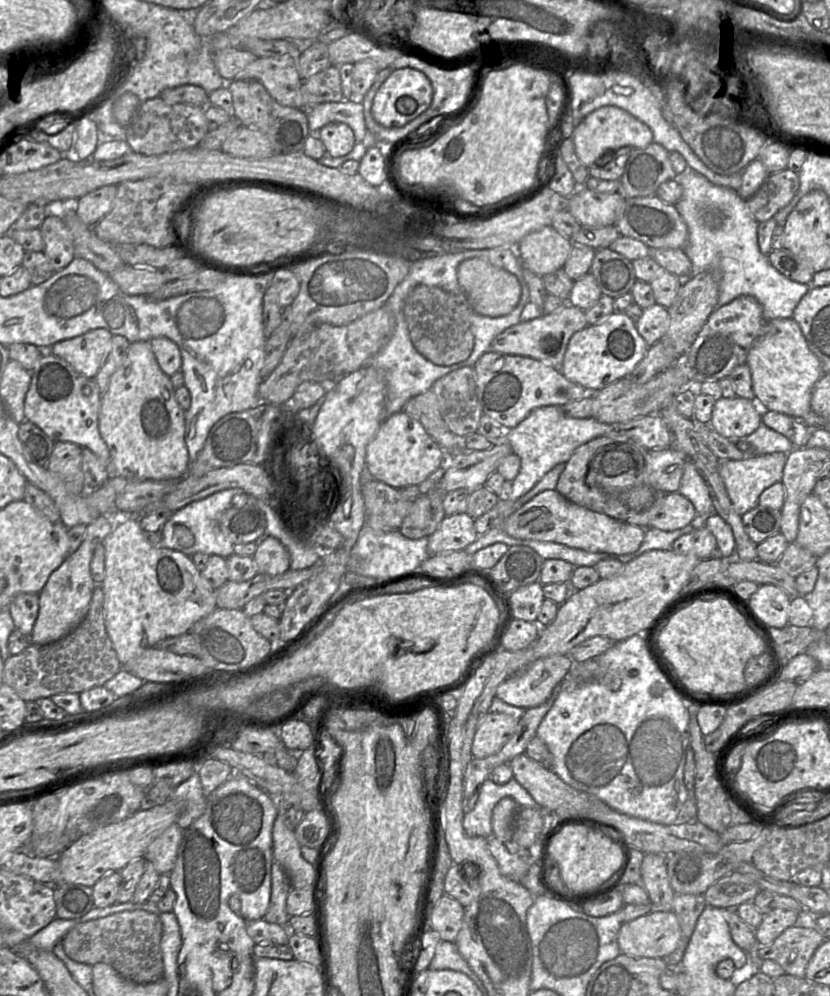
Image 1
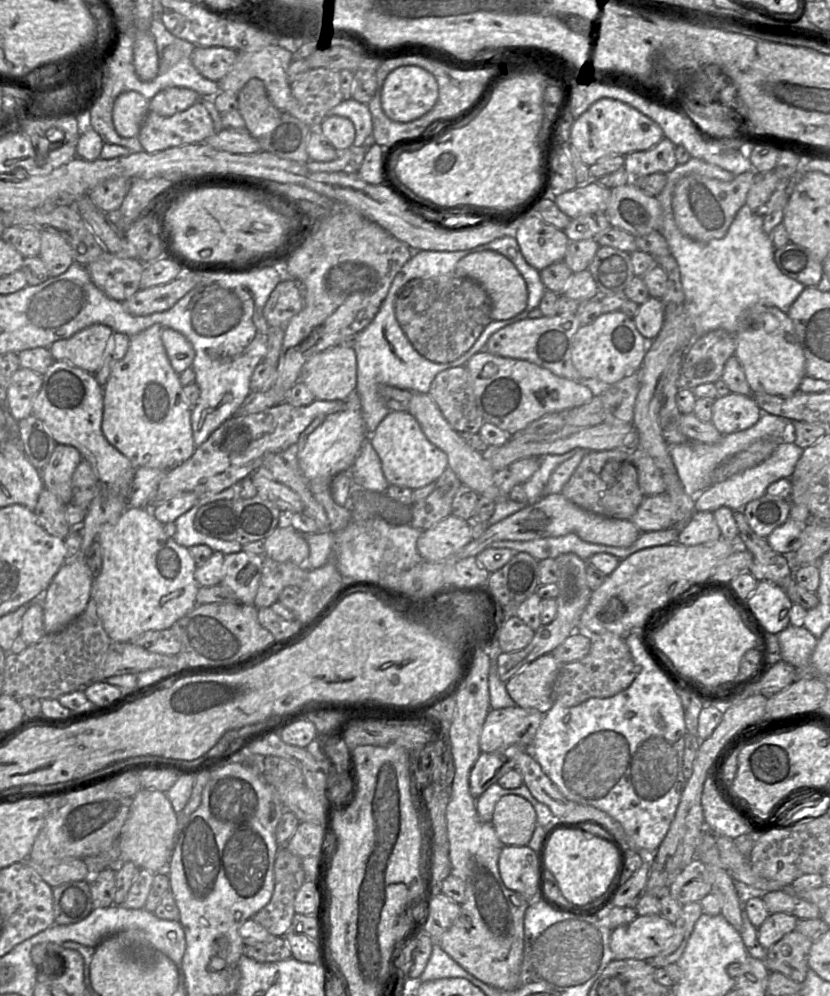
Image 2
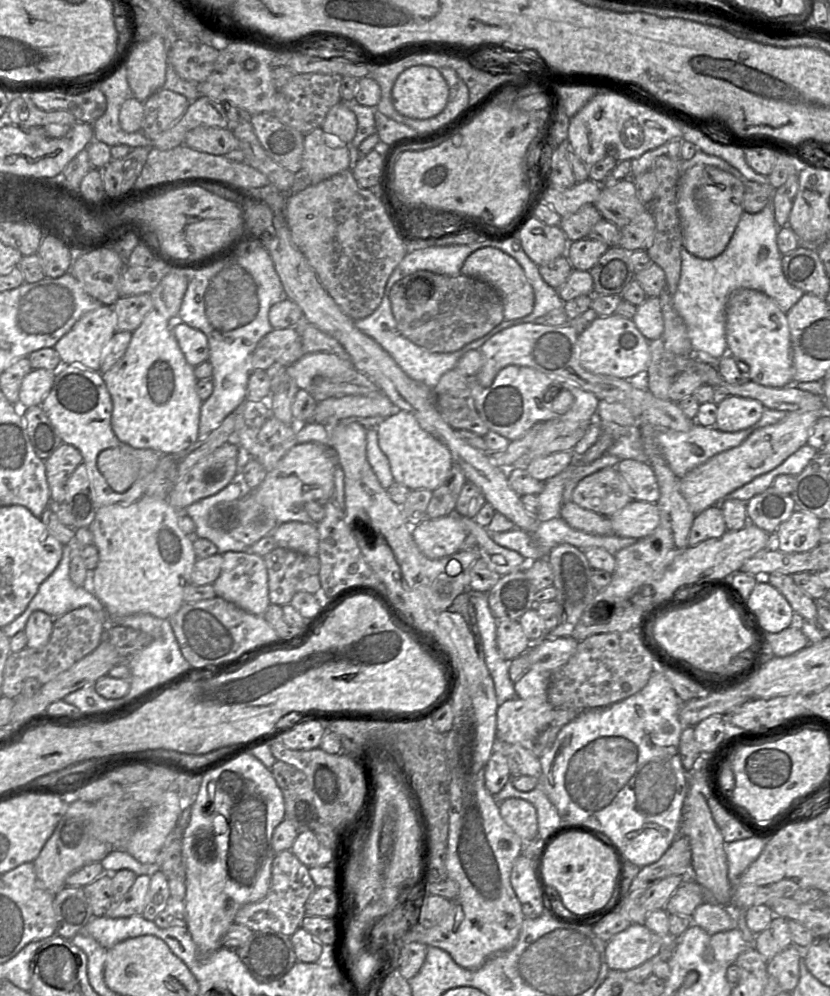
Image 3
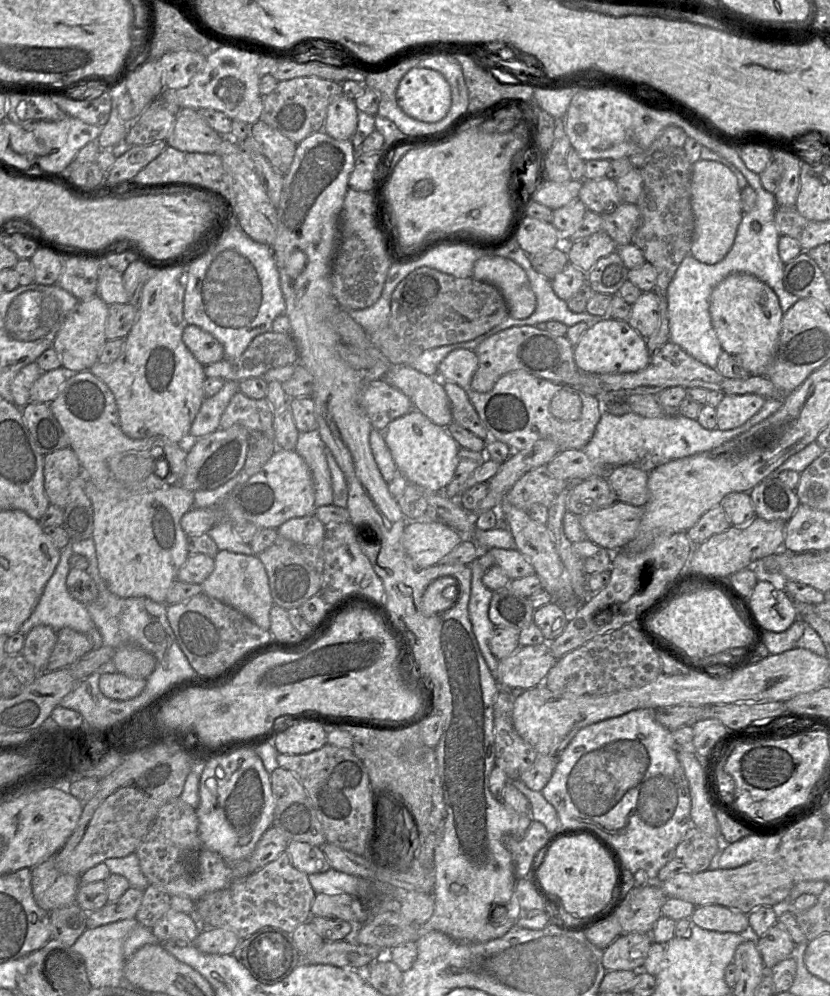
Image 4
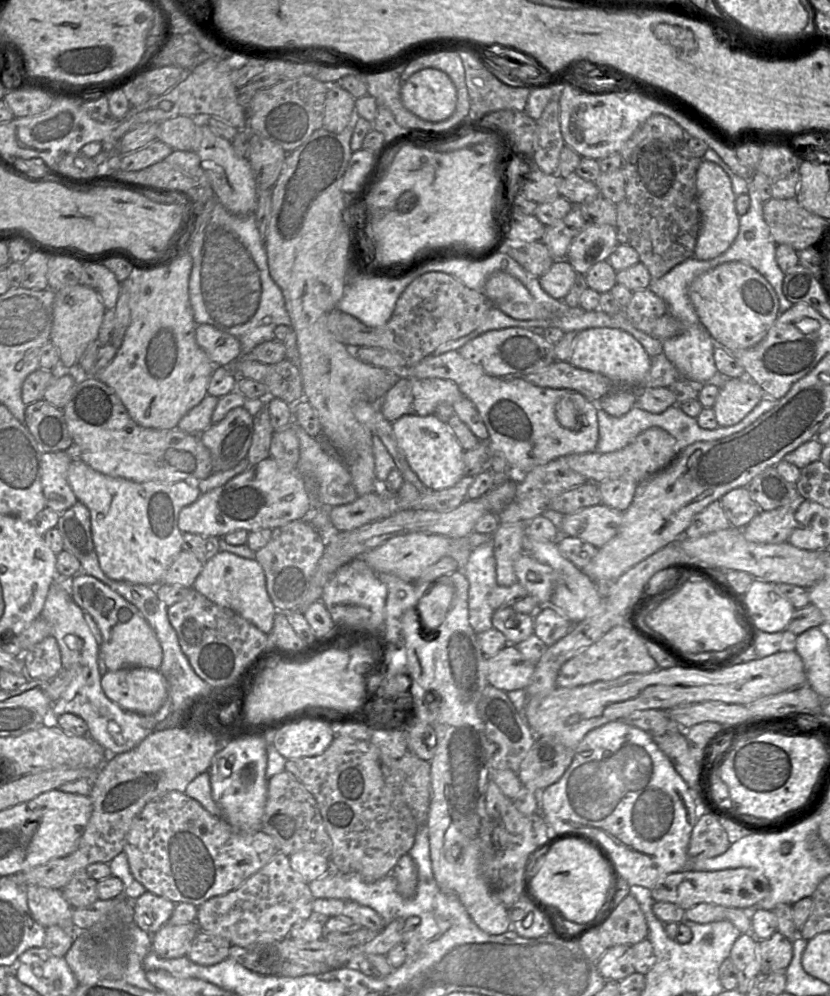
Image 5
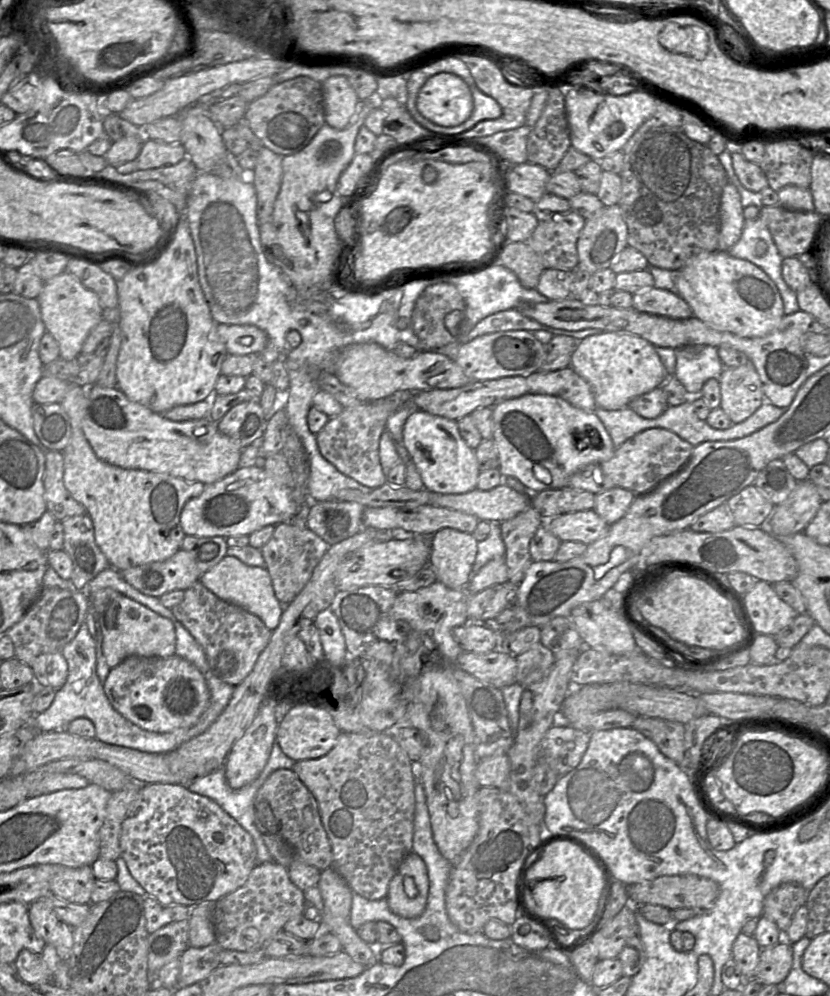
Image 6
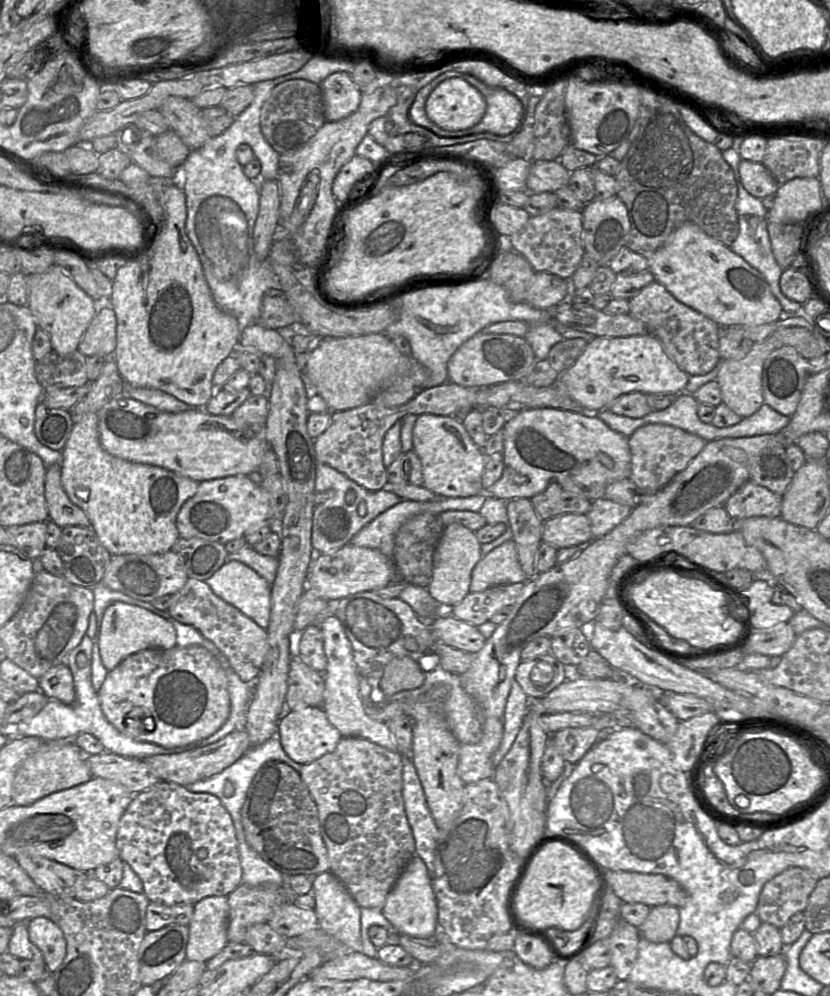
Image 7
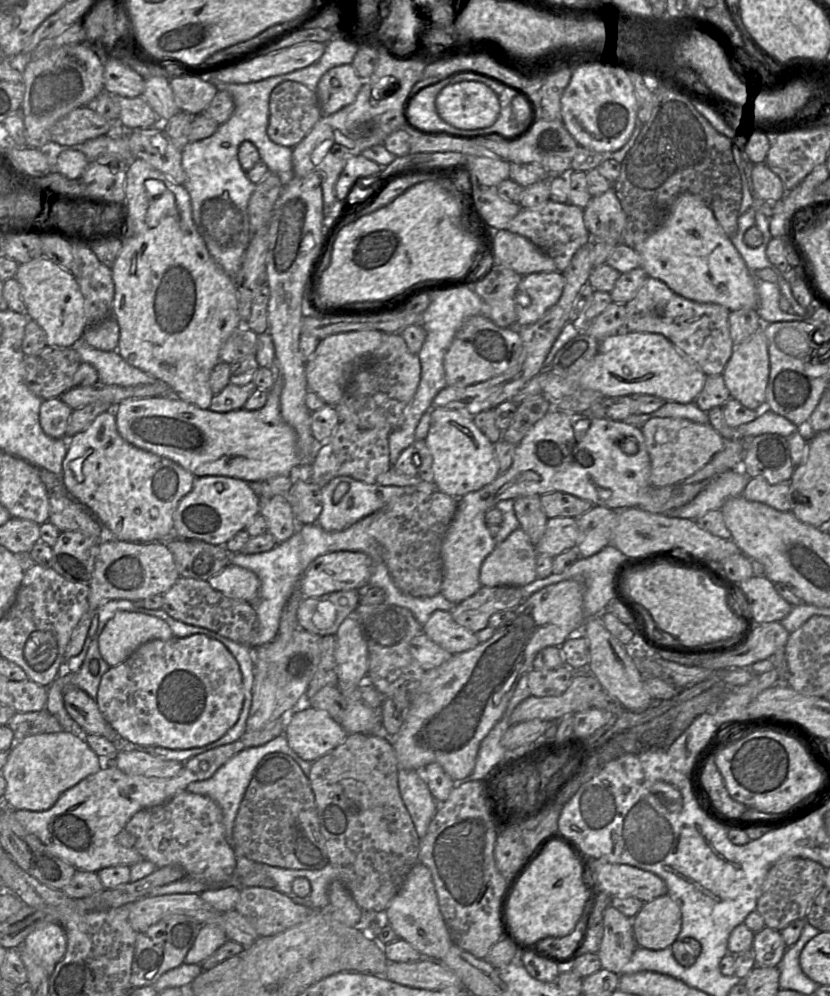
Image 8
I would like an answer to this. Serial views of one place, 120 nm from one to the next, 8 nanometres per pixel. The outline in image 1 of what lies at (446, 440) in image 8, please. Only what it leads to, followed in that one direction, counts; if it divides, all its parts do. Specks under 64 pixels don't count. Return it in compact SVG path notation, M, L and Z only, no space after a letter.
M403 410L388 416L366 447L366 468L372 477L394 488L419 485L446 461L445 451L430 437L420 421Z

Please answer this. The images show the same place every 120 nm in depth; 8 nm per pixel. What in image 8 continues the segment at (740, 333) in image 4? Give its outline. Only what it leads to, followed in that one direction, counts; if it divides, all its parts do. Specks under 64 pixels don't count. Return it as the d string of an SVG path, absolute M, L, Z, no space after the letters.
M680 194L663 224L637 251L648 277L665 283L675 294L698 303L724 306L730 312L743 308L757 311L758 296L746 264L713 212L695 195Z

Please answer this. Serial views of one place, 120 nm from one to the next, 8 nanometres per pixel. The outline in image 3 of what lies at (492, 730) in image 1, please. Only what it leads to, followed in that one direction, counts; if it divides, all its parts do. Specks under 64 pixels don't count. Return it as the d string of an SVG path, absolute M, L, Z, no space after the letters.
M515 697L500 704L496 712L496 739L498 744L519 744L538 758L555 742L561 728L583 710L566 710L553 707L548 698Z

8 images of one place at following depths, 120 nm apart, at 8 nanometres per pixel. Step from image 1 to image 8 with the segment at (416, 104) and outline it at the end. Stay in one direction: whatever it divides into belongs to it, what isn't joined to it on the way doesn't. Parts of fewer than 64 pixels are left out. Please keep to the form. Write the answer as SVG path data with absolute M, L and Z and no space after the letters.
M477 81L445 86L436 97L435 107L444 122L462 130L490 127L500 112L497 94Z

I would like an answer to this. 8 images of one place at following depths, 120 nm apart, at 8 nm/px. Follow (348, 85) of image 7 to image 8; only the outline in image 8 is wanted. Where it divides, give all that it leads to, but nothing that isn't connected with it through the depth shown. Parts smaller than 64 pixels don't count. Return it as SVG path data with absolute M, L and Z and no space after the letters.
M342 64L328 70L316 88L322 115L333 114L353 103L362 85L363 79L352 64Z

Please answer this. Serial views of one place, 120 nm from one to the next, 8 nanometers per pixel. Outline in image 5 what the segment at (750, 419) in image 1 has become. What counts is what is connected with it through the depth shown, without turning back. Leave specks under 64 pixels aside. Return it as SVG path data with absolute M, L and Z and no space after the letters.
M726 378L720 383L712 410L718 425L729 427L739 423L765 398L767 395L749 378Z

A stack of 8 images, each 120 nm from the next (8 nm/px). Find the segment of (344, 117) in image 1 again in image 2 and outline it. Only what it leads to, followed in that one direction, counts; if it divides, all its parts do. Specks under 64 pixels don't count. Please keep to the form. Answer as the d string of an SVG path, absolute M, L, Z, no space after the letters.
M353 98L342 100L328 111L329 116L342 116L350 119L355 127L353 147L366 146L372 134L372 119L367 104L360 103Z

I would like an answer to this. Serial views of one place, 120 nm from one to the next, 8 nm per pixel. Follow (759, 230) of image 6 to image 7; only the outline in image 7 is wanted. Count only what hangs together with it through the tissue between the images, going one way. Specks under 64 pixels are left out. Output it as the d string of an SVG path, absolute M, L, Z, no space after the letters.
M748 215L739 216L738 235L729 249L763 275L784 313L795 313L802 308L802 304L788 299L781 292L779 282L783 269L772 254L767 223L766 218L760 218L755 234L750 235Z

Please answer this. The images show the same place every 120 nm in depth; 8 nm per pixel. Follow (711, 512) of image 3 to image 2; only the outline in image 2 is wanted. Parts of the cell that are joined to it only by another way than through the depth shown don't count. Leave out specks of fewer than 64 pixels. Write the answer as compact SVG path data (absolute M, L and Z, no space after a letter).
M695 512L685 523L676 543L695 546L712 543L721 539L721 531L712 512Z

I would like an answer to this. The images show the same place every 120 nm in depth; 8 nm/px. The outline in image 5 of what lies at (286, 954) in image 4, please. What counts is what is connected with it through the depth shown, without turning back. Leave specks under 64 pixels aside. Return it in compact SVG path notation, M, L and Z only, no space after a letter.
M258 943L249 948L232 945L229 957L254 973L280 976L284 959L279 952L278 943Z

